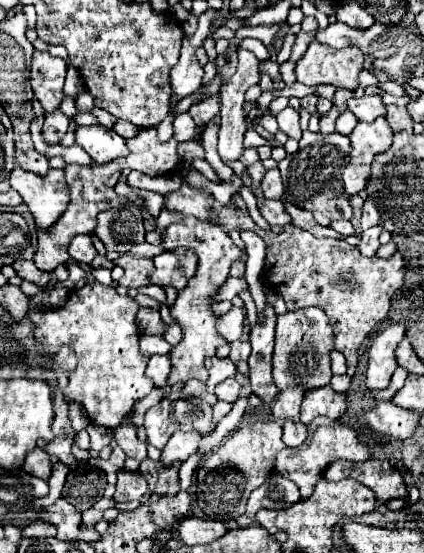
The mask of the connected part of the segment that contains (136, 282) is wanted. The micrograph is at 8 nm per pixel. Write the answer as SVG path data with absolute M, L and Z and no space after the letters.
M123 255L113 261L115 265L123 267L123 277L119 279L119 285L125 285L129 289L139 289L149 283L149 271L153 269L151 259L139 259L133 255Z

